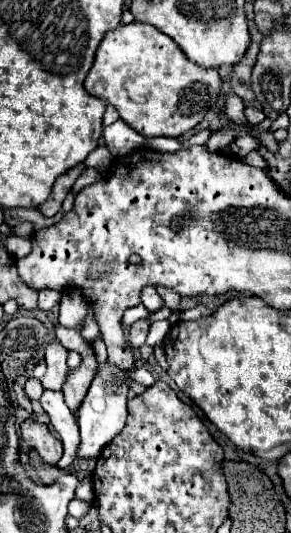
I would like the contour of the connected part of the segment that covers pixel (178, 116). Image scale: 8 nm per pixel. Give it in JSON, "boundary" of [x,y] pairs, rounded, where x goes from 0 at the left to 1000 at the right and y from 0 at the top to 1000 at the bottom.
{"boundary":[[[443,43],[375,58],[292,148],[292,167],[381,193],[416,223],[491,257],[615,257],[691,231],[759,171],[746,129],[656,118],[622,88],[512,43]]]}

